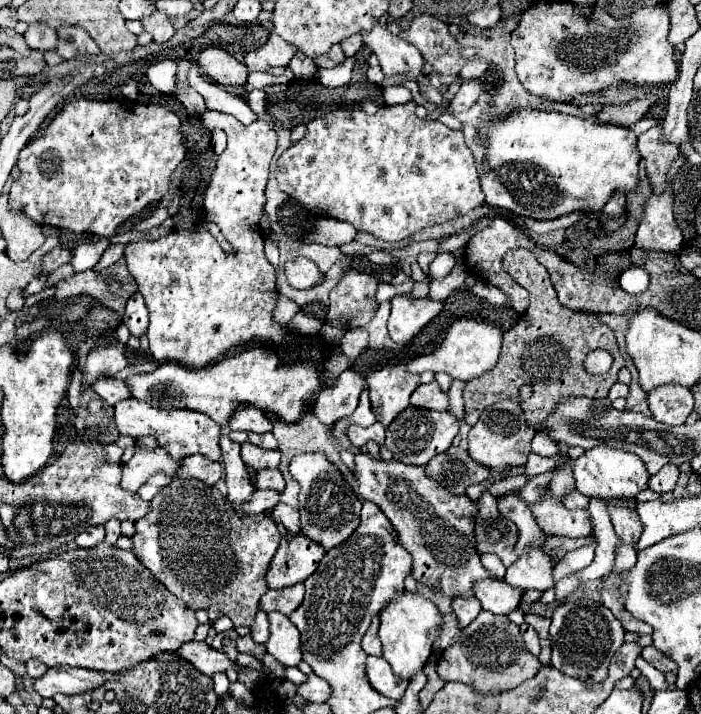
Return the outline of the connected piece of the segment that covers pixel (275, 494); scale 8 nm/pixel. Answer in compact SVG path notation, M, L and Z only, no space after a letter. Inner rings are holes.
M256 490L256 494L252 496L252 502L248 502L248 506L244 506L244 510L248 510L248 514L262 514L272 510L272 506L276 506L282 498L282 492L278 490Z

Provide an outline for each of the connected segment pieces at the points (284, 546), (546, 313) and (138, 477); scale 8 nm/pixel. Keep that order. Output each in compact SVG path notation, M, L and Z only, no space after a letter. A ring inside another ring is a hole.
M298 534L296 538L284 536L266 570L268 588L278 590L304 582L310 574L314 574L322 556L324 550L320 550L316 542L308 542L308 538L304 538L302 534Z
M526 248L508 250L504 256L504 270L512 276L514 282L518 282L530 292L530 310L520 318L520 322L514 328L504 332L502 352L496 366L486 374L466 382L462 392L464 420L470 426L474 426L482 410L486 410L488 406L504 398L518 400L520 386L528 384L532 386L532 396L520 402L520 406L524 410L526 422L538 430L544 418L550 414L550 404L554 404L556 398L564 398L564 396L604 398L612 388L612 384L616 382L620 368L624 368L624 356L616 344L614 332L606 324L602 324L598 316L572 312L558 302L548 272L544 270L542 264L536 262L530 250ZM598 348L614 356L612 368L602 376L594 376L584 368L584 360L588 352Z
M136 446L136 452L130 460L130 464L124 464L124 478L122 486L124 490L138 492L138 488L154 474L164 474L174 478L182 468L184 458L172 458L166 448L158 446L154 450L148 450L144 446Z

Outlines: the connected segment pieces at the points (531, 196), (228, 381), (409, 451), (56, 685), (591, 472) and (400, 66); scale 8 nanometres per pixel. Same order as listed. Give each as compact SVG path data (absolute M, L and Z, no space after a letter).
M512 110L504 116L482 114L478 120L478 134L474 138L480 148L480 186L490 206L512 210L534 220L552 220L574 210L600 210L616 192L628 192L638 184L640 154L636 148L636 134L624 126L596 124L588 118L576 118L556 112L540 110Z
M254 348L230 358L222 358L216 364L208 364L204 368L190 368L178 362L166 362L160 364L154 372L128 376L126 386L130 388L132 398L142 398L150 406L198 410L224 426L230 412L238 404L254 404L286 422L296 422L312 402L314 394L320 392L322 380L318 378L316 364L310 360L282 364L276 352L270 352L266 348Z
M408 406L386 428L384 446L392 452L394 460L400 460L412 466L424 466L432 456L448 450L456 434L458 434L458 418L452 416L450 412L432 412L432 410Z
M54 666L54 668L48 668L44 676L34 680L34 690L44 698L52 698L56 692L80 694L80 692L102 686L102 682L110 678L114 678L112 672L72 668L72 666Z
M598 446L594 450L584 452L580 458L568 462L574 472L576 490L588 498L606 498L606 500L634 500L642 490L648 488L650 474L636 454L628 454L624 450L612 450L606 446Z
M376 22L370 32L362 32L362 38L364 38L364 44L368 44L372 52L378 56L386 76L406 72L418 84L424 82L422 54L410 42L402 40L398 34L392 34L388 24Z

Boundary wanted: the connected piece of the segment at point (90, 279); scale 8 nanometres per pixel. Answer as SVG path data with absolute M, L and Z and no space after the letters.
M120 258L116 264L108 266L102 272L96 272L96 270L76 272L70 278L60 280L54 288L56 288L54 300L58 302L78 294L90 294L106 308L122 314L126 300L136 292L138 286L130 276L130 272L126 270L124 260Z

